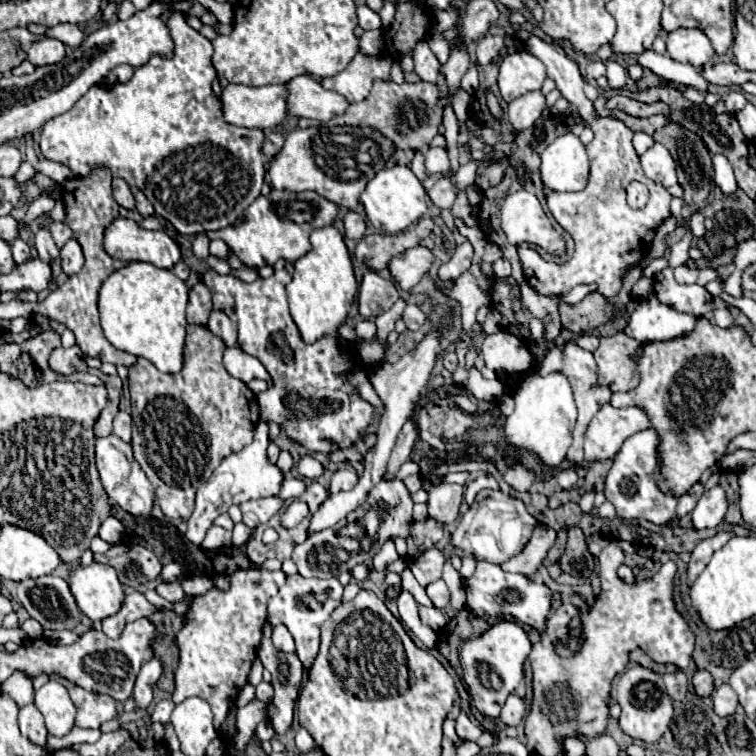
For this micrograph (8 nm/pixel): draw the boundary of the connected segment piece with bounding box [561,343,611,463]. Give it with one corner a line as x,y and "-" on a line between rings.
573,343
565,345
565,357
563,357
563,369
561,369
573,391
575,391
575,401
579,409
579,425
575,425
573,431
573,445
567,453
569,461
581,463
583,461
583,435
593,419
593,415
599,411
601,405
609,403
611,389
605,389
599,385
597,377
597,363
593,355

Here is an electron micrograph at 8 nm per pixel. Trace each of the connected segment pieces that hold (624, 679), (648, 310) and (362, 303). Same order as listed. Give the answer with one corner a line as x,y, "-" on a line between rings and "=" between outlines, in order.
633,665
621,675
617,683
617,703
621,705
619,727
629,737
643,743
661,741
661,737
669,729
669,721
673,719
673,703
671,703
671,697
665,693
663,677
641,665
=
655,295
641,299
631,313
625,333
641,343
671,341
689,335
697,325
697,317
681,313
669,305
661,305
=
367,271
359,287
359,313
363,319
375,319
379,313
393,307
399,299
399,291
391,279
381,277
375,271

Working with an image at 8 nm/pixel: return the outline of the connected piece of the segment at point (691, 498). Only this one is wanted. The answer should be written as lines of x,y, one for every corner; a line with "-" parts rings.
695,483
695,485
679,499
679,505
677,505
677,521
679,521
683,515
687,515
687,513
693,511
693,507
695,507
697,499
703,495
703,491
705,491
705,487
703,487
701,483

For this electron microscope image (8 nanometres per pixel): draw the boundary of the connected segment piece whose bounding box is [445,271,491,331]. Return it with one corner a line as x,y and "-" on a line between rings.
465,271
449,289
445,289
445,293
461,305
463,331
471,331
471,327
475,325
475,315
479,307
491,305
490,293
479,289
475,278
469,271

